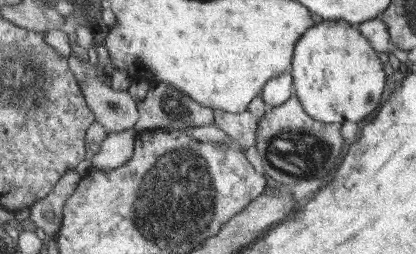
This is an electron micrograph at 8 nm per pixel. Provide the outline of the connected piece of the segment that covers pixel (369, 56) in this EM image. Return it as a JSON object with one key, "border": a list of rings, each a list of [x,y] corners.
{"border":[[[343,20],[316,23],[298,39],[292,56],[294,94],[303,111],[326,124],[359,123],[372,114],[386,86],[382,62],[357,26]]]}

